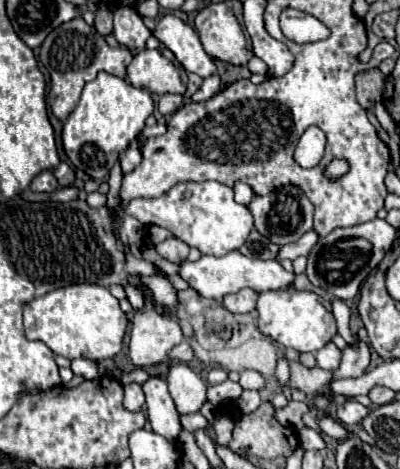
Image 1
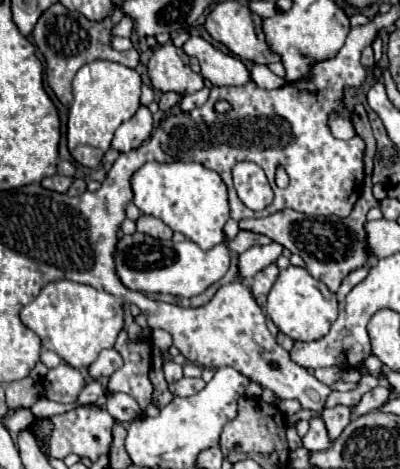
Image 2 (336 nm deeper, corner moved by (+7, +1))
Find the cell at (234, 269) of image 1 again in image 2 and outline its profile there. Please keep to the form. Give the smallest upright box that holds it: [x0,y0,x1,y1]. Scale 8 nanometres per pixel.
[114,233,230,297]

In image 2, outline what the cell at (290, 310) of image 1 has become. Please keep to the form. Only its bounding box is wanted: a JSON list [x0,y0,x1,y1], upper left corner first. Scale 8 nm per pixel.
[266,265,332,341]

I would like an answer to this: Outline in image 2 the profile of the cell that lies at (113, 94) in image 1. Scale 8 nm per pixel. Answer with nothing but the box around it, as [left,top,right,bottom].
[68,61,140,167]

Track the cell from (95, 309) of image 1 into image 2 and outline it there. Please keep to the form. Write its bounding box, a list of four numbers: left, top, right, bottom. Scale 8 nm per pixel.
[20,281,124,369]

